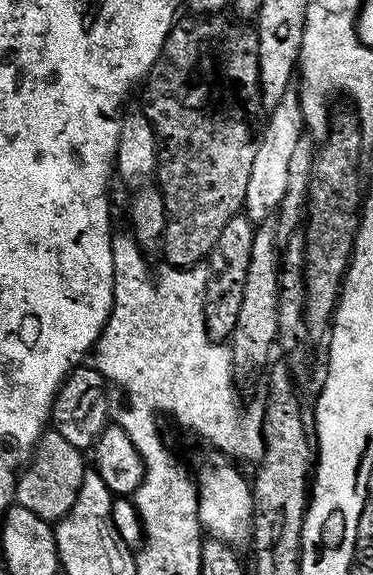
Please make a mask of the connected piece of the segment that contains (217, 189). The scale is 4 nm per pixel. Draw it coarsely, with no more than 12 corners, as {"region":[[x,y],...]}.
{"region":[[175,27],[148,77],[166,260],[245,209],[258,34]]}

